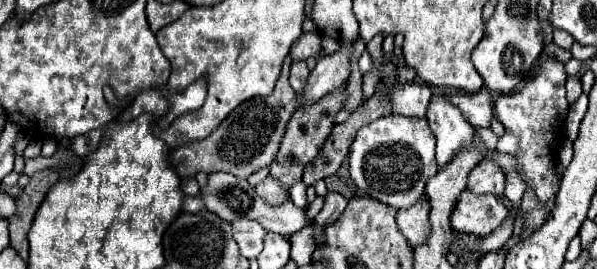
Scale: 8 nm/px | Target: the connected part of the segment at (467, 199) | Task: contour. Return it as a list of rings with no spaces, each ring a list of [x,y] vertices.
[[[469,190],[461,192],[457,208],[451,214],[451,226],[457,232],[487,236],[507,218],[507,208],[501,198],[493,194],[477,196]]]

